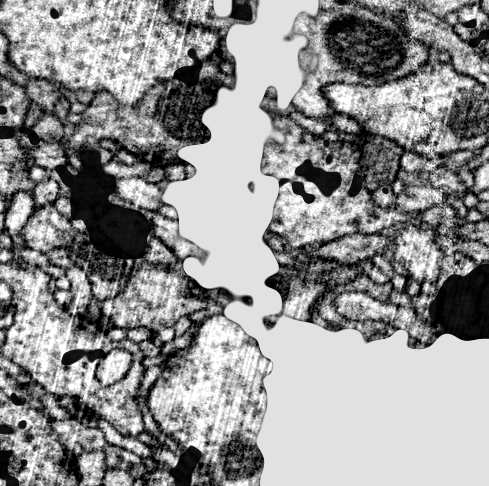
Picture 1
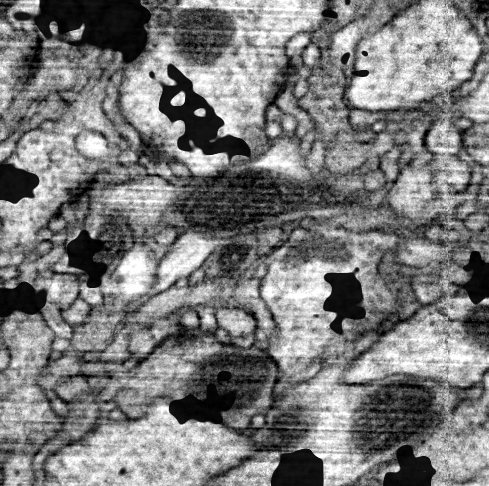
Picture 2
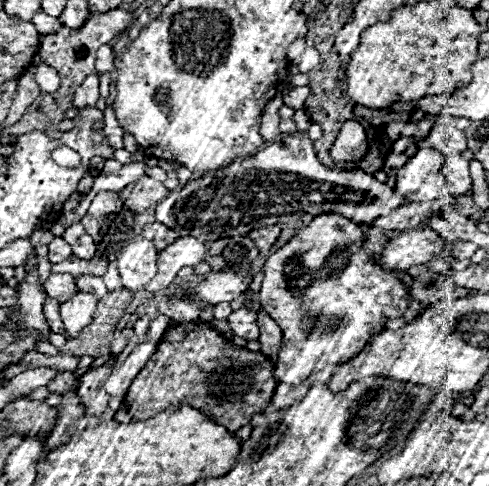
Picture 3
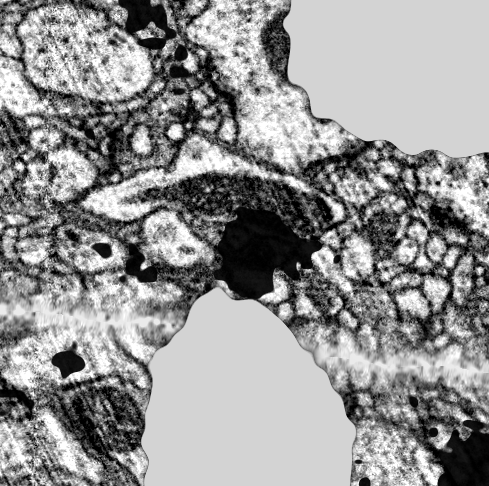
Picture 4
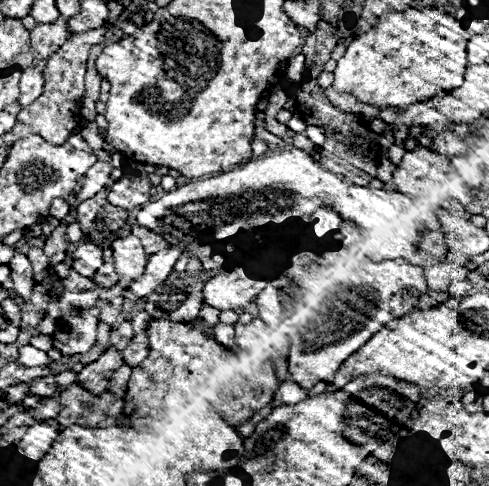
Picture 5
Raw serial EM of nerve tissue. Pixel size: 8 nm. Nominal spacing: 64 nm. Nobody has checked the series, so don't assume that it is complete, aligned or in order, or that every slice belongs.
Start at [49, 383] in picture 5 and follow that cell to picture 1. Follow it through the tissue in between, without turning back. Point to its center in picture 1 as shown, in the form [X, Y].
[49, 127]

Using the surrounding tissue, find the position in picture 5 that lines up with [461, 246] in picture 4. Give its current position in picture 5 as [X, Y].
[26, 252]

